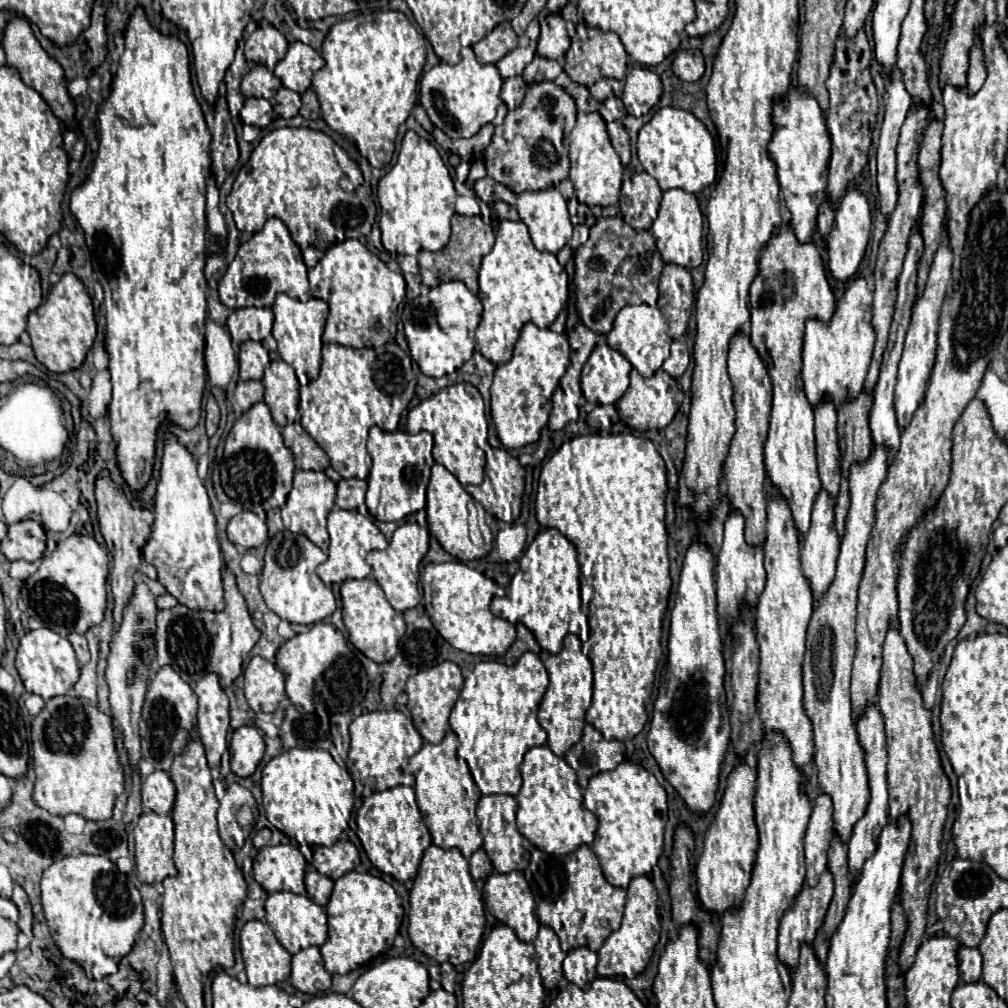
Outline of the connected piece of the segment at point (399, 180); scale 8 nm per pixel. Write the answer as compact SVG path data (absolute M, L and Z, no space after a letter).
M406 132L402 140L402 148L398 154L398 162L394 168L382 176L378 183L378 200L380 204L379 221L382 230L382 244L390 254L404 256L404 254L418 254L420 250L438 252L450 240L450 218L455 214L456 190L450 178L448 168L444 166L438 150L416 132Z

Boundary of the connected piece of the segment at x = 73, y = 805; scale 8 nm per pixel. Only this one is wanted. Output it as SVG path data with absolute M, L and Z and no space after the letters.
M56 696L46 702L42 712L32 720L32 746L34 746L34 802L54 816L80 814L86 820L108 820L112 818L112 808L116 798L124 792L124 768L120 764L120 754L116 750L116 736L112 718L100 712L96 706L84 702L82 698Z

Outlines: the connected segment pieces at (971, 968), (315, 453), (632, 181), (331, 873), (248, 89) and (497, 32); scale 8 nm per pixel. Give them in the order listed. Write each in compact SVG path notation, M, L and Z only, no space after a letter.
M960 948L958 950L958 964L960 964L960 978L964 982L978 982L982 974L982 956L978 948Z
M288 424L284 430L284 444L294 452L296 464L304 470L324 472L330 466L328 454L308 436L308 432L298 424Z
M636 172L622 182L620 210L624 220L636 230L648 230L658 214L662 190L648 172Z
M336 842L332 848L324 846L314 848L312 866L332 880L338 880L340 876L352 872L358 864L360 854L352 842Z
M254 66L244 78L242 78L242 94L246 98L264 98L272 100L274 94L280 88L280 80L264 66Z
M502 22L490 34L486 34L480 42L476 42L472 50L480 64L496 64L502 56L514 50L516 44L518 44L518 38L510 22Z

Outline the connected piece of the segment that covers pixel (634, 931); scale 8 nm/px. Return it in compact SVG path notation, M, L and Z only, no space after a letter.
M636 876L632 878L632 884L628 886L628 900L626 900L626 910L622 918L622 926L612 932L604 946L598 950L598 963L596 972L598 976L608 976L608 978L634 978L640 974L654 952L654 946L660 936L660 916L658 914L658 902L656 902L656 888L650 878L646 876Z

